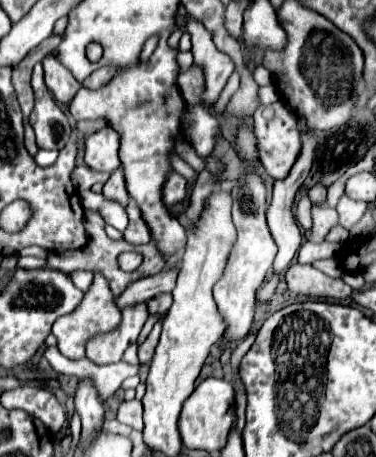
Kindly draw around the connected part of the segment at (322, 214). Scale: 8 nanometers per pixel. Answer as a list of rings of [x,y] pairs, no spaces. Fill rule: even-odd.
[[[313,206],[311,216],[313,216],[313,228],[311,228],[311,236],[307,240],[309,242],[323,242],[327,232],[337,224],[337,210]]]

